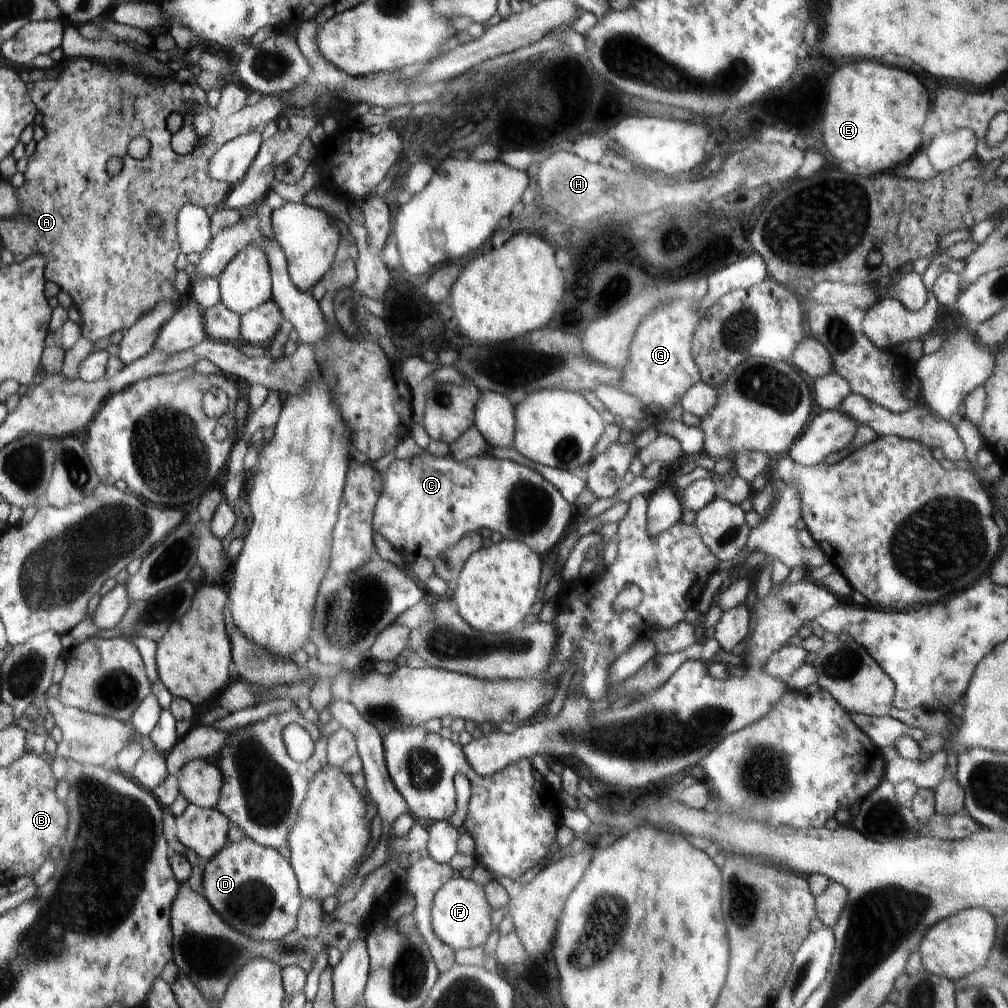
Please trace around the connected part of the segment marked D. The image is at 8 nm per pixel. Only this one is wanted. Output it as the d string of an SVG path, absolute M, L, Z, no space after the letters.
M246 837L238 843L228 842L205 865L202 880L205 900L237 932L254 940L272 941L281 940L297 929L297 915L302 902L300 886L285 852L257 844Z

